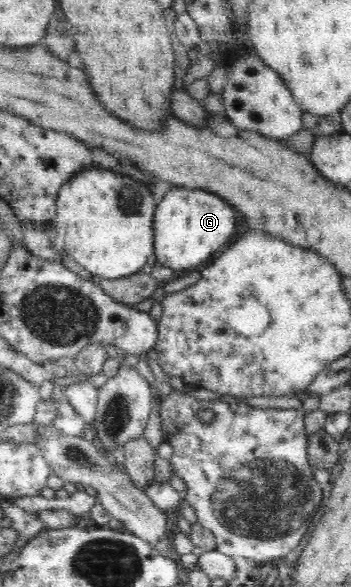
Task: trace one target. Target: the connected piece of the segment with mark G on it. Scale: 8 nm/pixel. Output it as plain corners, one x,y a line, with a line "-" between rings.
173,189
161,199
157,204
153,231
154,231
154,254
156,261
162,266
170,267
172,270
177,269
199,269
204,261
211,259
213,253
217,253
229,237
235,233
235,219
237,211
231,209
223,199
219,199
213,193
201,191
201,189

